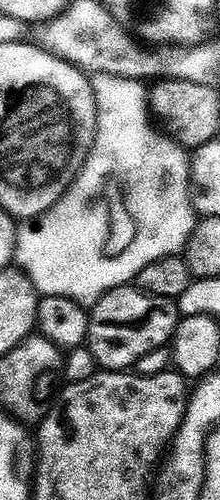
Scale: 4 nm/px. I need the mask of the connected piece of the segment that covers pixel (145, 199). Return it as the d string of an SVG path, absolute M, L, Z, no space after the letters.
M112 74L93 75L92 85L96 96L96 112L98 113L98 127L96 128L96 140L94 147L90 149L90 154L86 158L84 168L76 176L76 180L68 188L68 192L56 205L37 219L36 224L26 224L21 227L18 236L18 253L16 255L17 269L21 270L30 278L30 282L38 291L39 295L51 298L60 296L61 298L71 298L73 302L83 304L93 304L102 298L110 290L117 286L125 286L133 283L138 277L138 273L148 264L158 262L162 258L172 258L181 255L186 249L187 242L194 235L196 225L196 211L192 201L192 183L190 180L191 159L187 151L174 140L167 136L161 129L150 123L152 121L151 103L148 101L148 90L142 86L141 81L132 78L121 78Z

